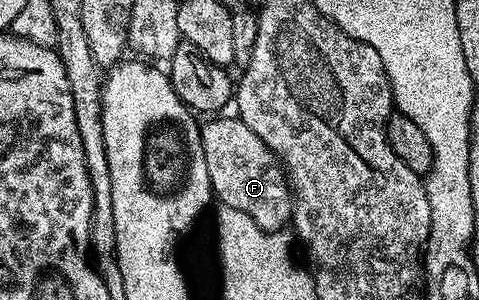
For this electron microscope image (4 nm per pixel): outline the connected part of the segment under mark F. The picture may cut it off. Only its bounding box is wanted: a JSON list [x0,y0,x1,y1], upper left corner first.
[200,116,294,232]

